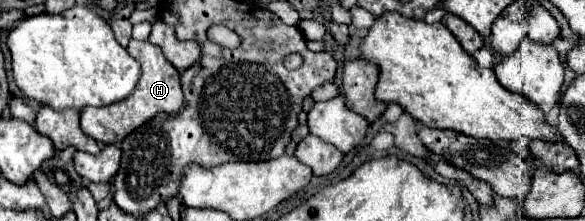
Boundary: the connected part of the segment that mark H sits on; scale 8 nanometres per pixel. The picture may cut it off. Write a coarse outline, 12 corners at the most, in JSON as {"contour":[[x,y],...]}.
{"contour":[[130,40],[142,74],[134,94],[82,108],[80,128],[118,144],[184,104],[178,70],[158,46]]}

